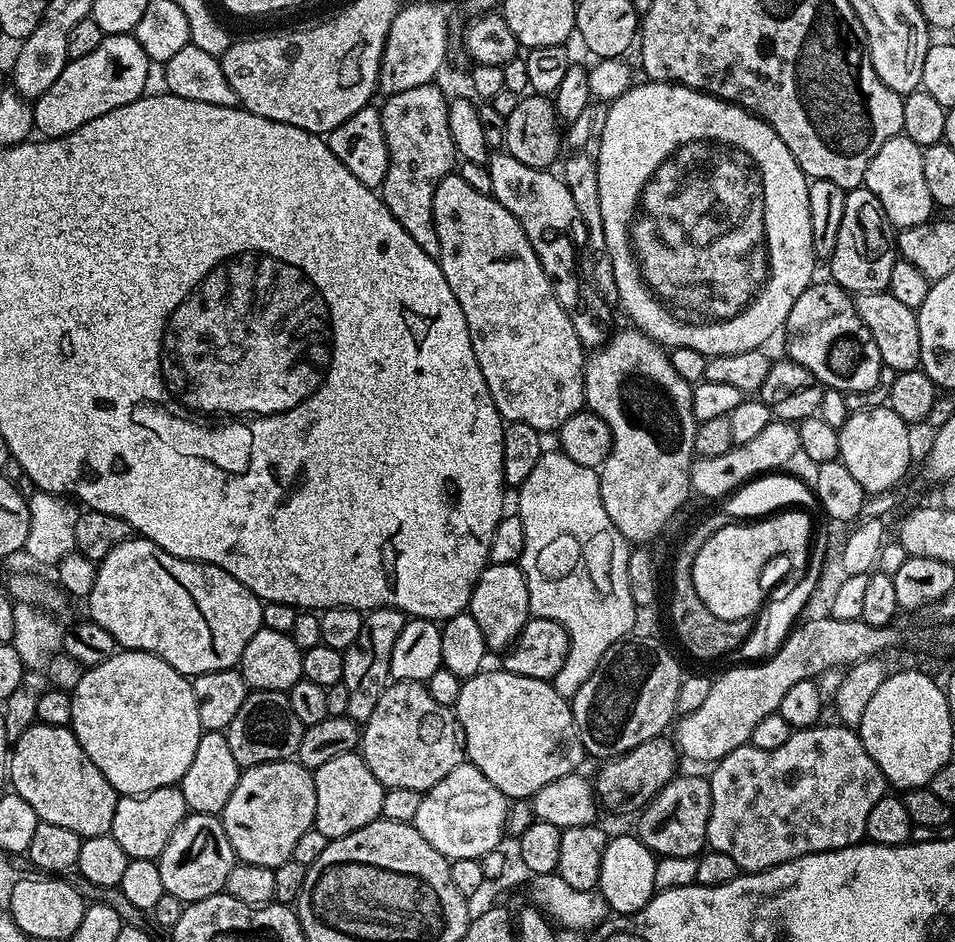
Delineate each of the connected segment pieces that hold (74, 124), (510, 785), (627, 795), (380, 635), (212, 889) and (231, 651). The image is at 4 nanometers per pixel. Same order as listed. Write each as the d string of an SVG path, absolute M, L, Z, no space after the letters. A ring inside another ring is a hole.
M135 35L105 36L98 50L90 50L90 54L82 58L69 60L54 86L31 105L35 131L44 138L65 136L102 114L110 114L110 110L118 110L118 106L134 102L145 95L148 67L148 56Z
M481 670L461 683L458 702L454 706L456 722L464 737L466 756L472 767L482 770L482 774L486 774L486 778L502 795L513 801L527 801L538 790L542 790L542 786L577 771L581 767L579 764L586 760L572 717L572 706L547 680L519 676L503 670L488 671Z
M661 734L655 736L653 740L642 742L634 746L625 756L617 756L615 760L609 760L603 765L600 772L600 778L596 780L596 789L599 794L601 803L608 806L612 812L632 812L635 808L640 808L644 803L655 801L656 793L663 790L673 778L677 775L676 756L678 757L678 748L671 739L667 740L667 735Z
M377 608L364 616L362 630L358 630L358 638L352 645L344 649L343 683L350 694L348 703L348 719L357 726L368 723L370 714L374 714L374 706L378 706L378 698L382 698L385 688L390 683L390 654L394 654L394 642L398 634L402 634L406 623L404 613L391 608Z
M189 814L184 817L178 830L174 830L158 863L162 870L164 891L174 898L191 902L225 891L230 870L238 861L236 852L230 846L230 838L226 838L224 825L216 816Z
M129 538L122 541L118 546L114 546L114 550L110 550L110 554L106 554L104 560L99 561L94 586L86 598L86 604L88 604L87 615L90 619L98 626L102 626L102 630L106 630L106 634L113 636L121 649L154 654L170 666L174 666L174 670L178 670L183 676L189 678L211 672L221 672L227 668L235 669L242 658L242 650L246 650L246 642L250 642L250 638L254 638L254 634L262 626L262 610L264 609L262 601L245 584L238 582L238 578L226 574L226 570L213 564L203 564L200 560L183 560L159 548L153 540L143 538Z

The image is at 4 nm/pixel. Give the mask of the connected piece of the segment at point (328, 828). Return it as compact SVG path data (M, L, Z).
M359 751L338 754L338 758L330 758L322 766L314 770L314 790L316 791L316 827L322 834L326 834L329 840L337 840L354 830L362 830L370 822L381 819L382 798L385 794L385 787L374 778L370 766L365 762Z

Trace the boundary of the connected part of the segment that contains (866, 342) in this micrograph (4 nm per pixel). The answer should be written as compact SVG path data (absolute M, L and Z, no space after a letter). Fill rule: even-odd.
M827 283L809 284L808 289L794 302L782 329L784 348L788 351L785 352L787 359L797 364L799 368L814 374L814 378L819 380L825 388L833 388L845 394L853 394L852 392L868 394L879 381L881 362L878 346L858 314L856 300L840 284Z

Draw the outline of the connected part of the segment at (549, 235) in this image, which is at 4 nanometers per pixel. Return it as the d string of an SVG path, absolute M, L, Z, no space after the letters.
M507 154L493 155L486 167L492 179L492 195L499 204L506 206L506 210L510 210L510 214L514 214L514 218L518 218L530 246L540 260L542 270L552 281L552 292L562 310L566 310L566 318L570 318L581 344L588 350L599 349L610 336L608 308L602 297L596 296L593 300L588 297L584 280L580 277L580 263L584 256L576 245L576 239L582 232L579 227L572 228L572 224L576 226L581 221L571 190L552 170L531 168Z

